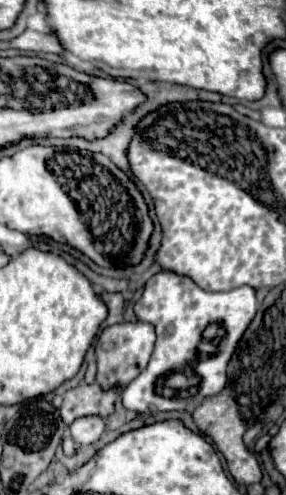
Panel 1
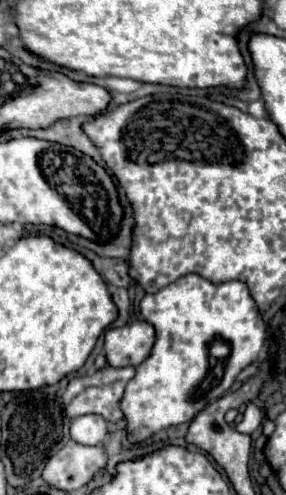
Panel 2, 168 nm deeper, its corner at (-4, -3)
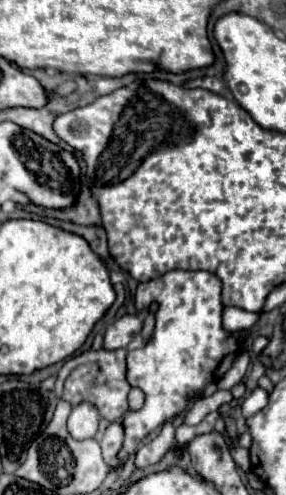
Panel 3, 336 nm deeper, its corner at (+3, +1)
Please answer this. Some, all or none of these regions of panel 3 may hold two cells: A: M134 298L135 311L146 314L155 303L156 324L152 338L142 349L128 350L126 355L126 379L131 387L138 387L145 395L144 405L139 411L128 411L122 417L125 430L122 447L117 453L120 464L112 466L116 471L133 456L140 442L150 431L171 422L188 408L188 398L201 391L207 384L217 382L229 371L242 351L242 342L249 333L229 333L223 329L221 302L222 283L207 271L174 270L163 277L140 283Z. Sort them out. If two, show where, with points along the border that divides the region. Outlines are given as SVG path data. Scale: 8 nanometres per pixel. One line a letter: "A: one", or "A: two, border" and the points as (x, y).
A: one

